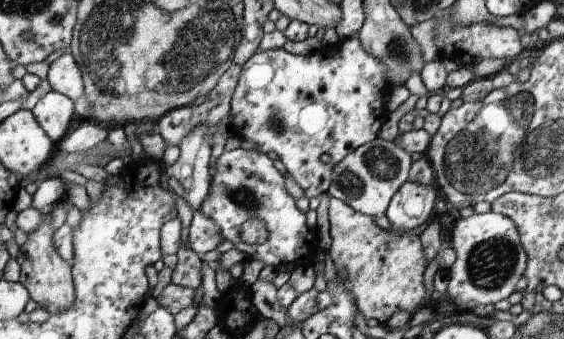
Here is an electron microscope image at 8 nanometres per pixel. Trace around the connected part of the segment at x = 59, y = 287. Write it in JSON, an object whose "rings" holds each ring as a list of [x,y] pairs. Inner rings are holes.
{"rings":[[[50,207],[45,213],[44,221],[41,221],[38,229],[27,235],[27,241],[18,248],[16,260],[21,266],[19,282],[30,293],[30,299],[35,300],[40,307],[46,308],[51,314],[59,314],[74,304],[77,295],[74,293],[74,277],[72,263],[67,262],[58,252],[54,241],[57,229],[52,222],[52,211],[57,207]]]}

